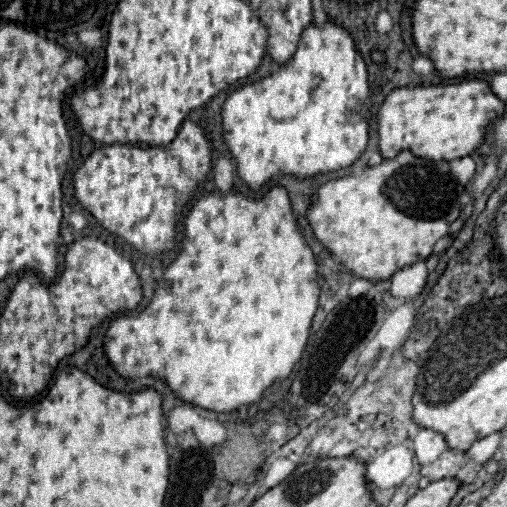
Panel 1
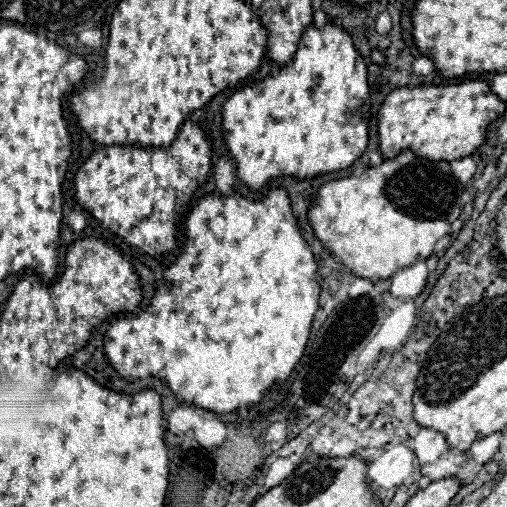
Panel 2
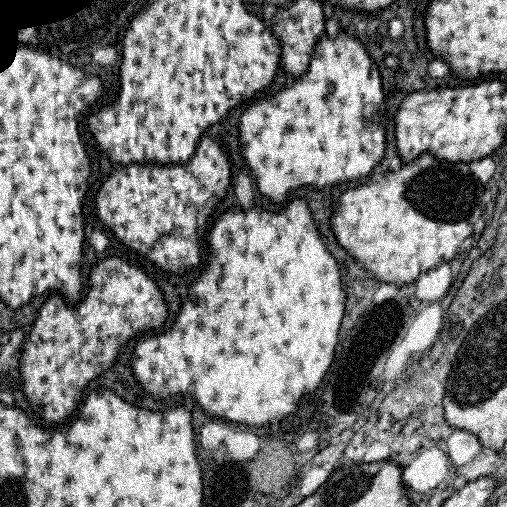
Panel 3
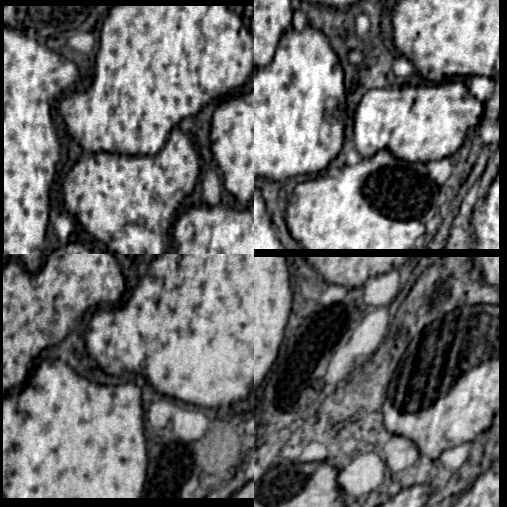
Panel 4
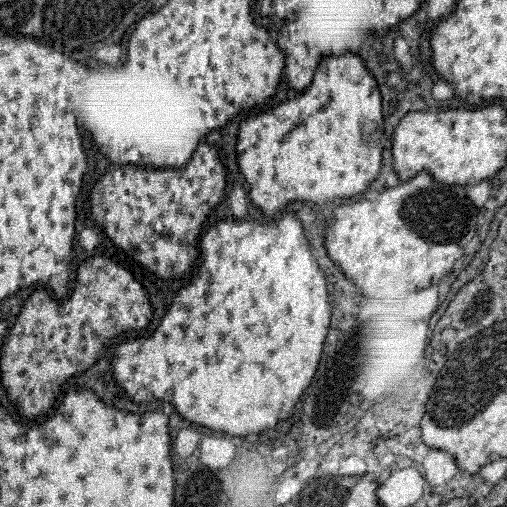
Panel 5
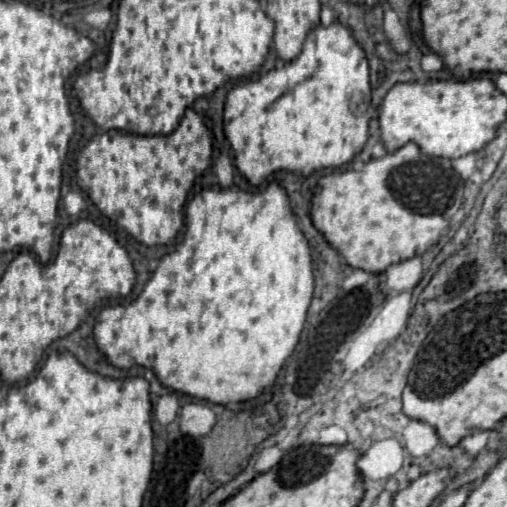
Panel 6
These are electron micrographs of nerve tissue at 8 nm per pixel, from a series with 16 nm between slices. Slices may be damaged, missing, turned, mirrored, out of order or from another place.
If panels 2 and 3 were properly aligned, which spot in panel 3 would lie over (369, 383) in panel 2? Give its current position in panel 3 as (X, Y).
(398, 388)

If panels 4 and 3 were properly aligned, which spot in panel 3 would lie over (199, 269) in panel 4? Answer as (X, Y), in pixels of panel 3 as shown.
(241, 289)

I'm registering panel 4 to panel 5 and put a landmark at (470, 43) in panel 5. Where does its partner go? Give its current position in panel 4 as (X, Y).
(431, 21)

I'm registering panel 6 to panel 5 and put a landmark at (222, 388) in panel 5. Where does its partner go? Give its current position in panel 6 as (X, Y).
(203, 355)

